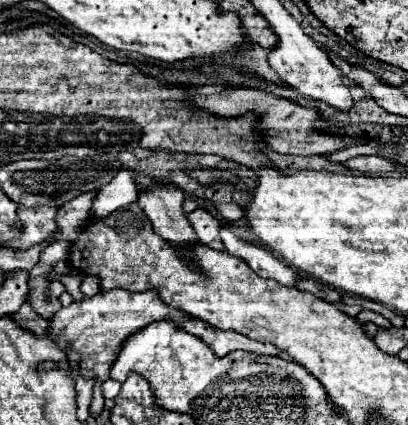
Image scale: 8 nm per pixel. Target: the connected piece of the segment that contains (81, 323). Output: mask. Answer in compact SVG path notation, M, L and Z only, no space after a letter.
M111 289L111 291L101 291L93 297L83 297L81 301L73 301L69 307L61 307L57 313L53 313L53 317L49 319L47 337L51 337L63 351L71 351L71 349L75 351L75 355L73 357L67 355L67 359L71 365L77 367L77 375L93 381L107 381L110 377L113 357L119 351L123 337L147 327L153 321L171 321L177 329L203 339L217 357L225 357L237 349L249 351L253 355L281 355L275 345L257 343L237 331L217 329L181 309L175 309L163 303L163 299L159 299L159 293L155 293L155 289L143 291L143 293Z

